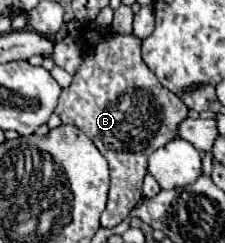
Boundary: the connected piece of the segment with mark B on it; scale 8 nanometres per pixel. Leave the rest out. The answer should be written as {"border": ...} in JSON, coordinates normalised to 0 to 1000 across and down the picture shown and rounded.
{"border":[[[396,115],[360,148],[387,165],[369,255],[324,313],[307,362],[271,379],[244,469],[280,510],[342,519],[413,576],[467,642],[493,700],[493,782],[449,930],[538,922],[573,872],[627,831],[627,765],[653,716],[653,650],[698,609],[787,568],[796,510],[831,486],[831,436],[733,370],[662,272],[627,239],[627,156],[600,140],[511,132],[476,115]]]}

